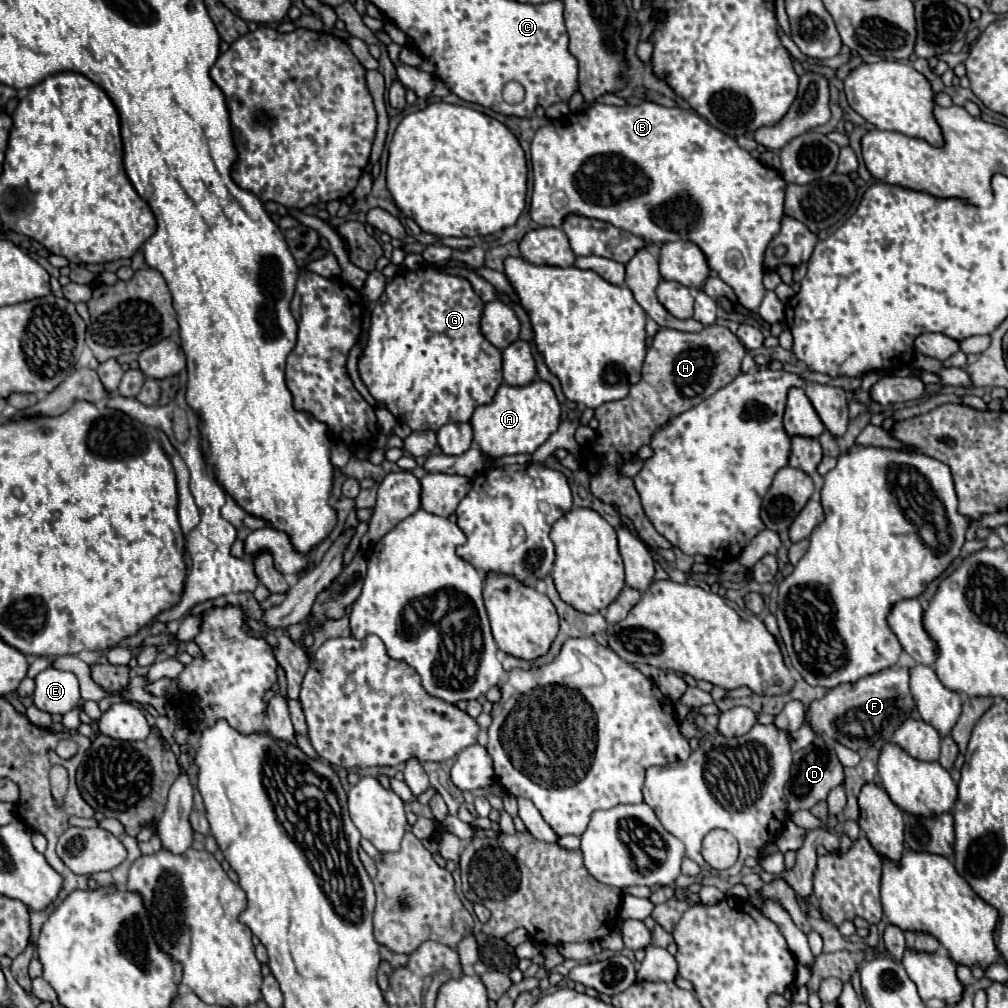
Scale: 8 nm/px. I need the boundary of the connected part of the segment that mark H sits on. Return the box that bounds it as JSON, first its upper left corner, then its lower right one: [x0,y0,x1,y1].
[589,325,743,547]

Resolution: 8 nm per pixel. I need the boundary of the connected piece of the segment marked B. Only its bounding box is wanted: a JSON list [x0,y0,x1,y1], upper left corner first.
[531,103,787,311]

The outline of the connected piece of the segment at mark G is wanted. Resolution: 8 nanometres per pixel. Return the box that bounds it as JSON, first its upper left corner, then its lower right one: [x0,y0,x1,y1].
[359,265,503,431]

